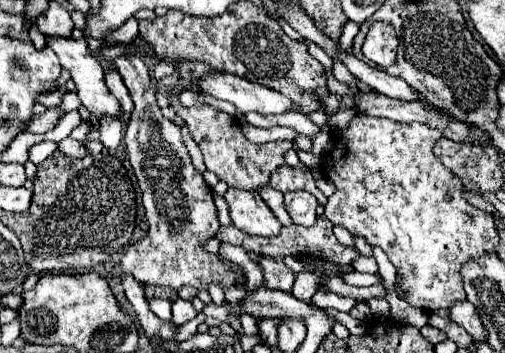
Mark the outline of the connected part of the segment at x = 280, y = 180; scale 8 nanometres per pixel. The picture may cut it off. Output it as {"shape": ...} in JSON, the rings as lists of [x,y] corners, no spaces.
{"shape":[[[282,165],[270,175],[270,187],[282,192],[288,193],[298,189],[306,189],[312,193],[319,205],[324,206],[328,198],[316,187],[312,174],[308,169],[292,169],[290,165]]]}

